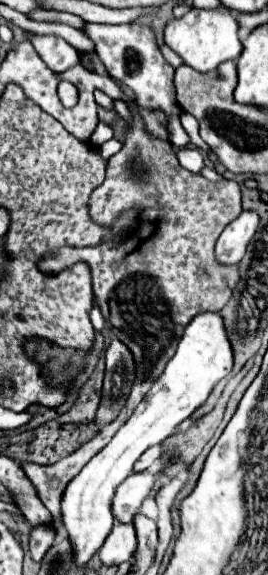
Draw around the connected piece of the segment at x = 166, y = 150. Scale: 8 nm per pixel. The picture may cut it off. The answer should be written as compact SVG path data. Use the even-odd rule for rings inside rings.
M132 115L132 127L126 127L124 147L108 159L106 181L90 197L90 215L102 225L112 223L122 211L140 207L140 225L128 239L104 243L98 247L84 247L80 251L82 261L92 269L94 295L104 315L106 327L132 351L136 359L136 379L124 411L120 411L120 415L94 439L54 465L22 465L26 477L36 487L40 501L54 519L60 519L60 495L64 493L64 487L112 439L118 427L126 423L140 399L144 399L148 393L148 387L152 387L158 375L162 375L168 359L178 347L184 327L200 313L222 311L240 279L236 267L222 267L216 263L216 257L204 257L206 253L214 253L220 231L224 231L224 227L236 219L236 215L240 215L240 185L236 181L212 183L202 175L184 169L176 159L172 143L150 137L144 131L142 119ZM152 253L178 255L178 261L176 265L172 263L172 269L168 265L168 273L166 269L160 269L154 275L154 271L150 271L152 263L148 261L148 255ZM212 267L214 277L208 277L212 275Z

